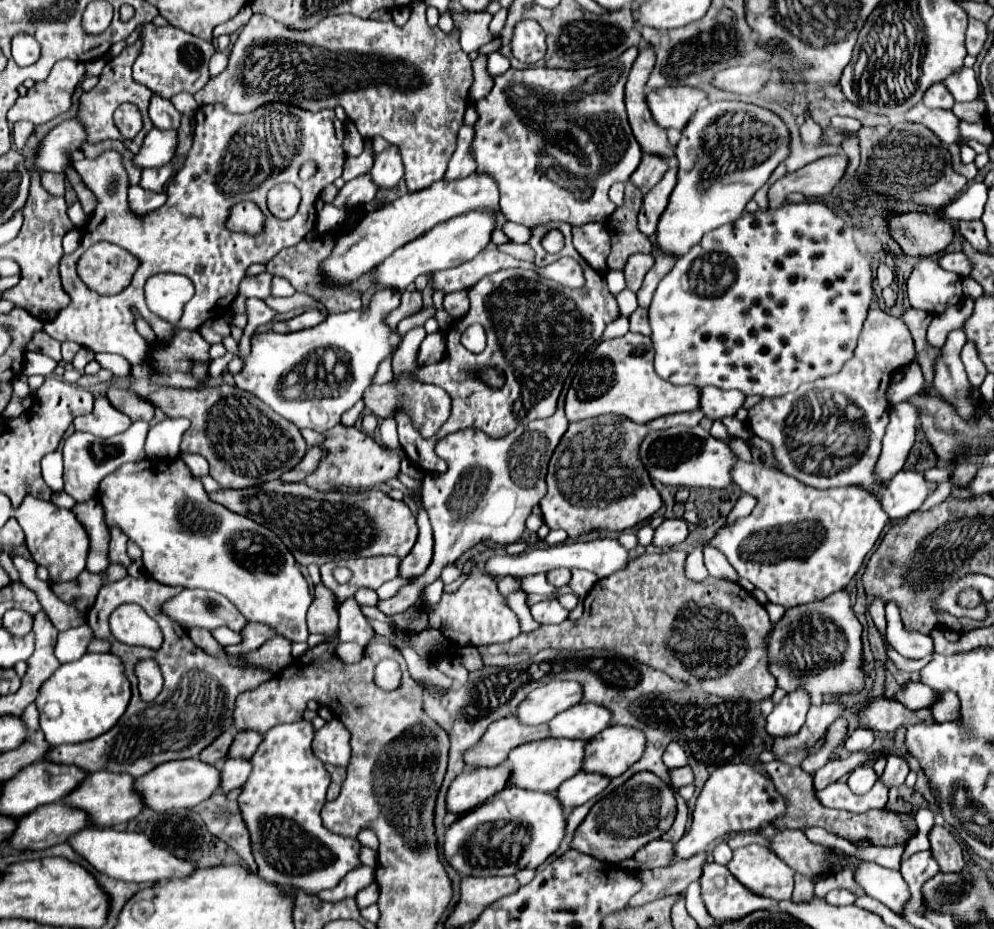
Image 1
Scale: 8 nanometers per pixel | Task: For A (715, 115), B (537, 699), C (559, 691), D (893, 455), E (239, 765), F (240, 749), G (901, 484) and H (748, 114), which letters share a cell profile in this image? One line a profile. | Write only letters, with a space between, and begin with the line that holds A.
A H
B C
D
E
F
G

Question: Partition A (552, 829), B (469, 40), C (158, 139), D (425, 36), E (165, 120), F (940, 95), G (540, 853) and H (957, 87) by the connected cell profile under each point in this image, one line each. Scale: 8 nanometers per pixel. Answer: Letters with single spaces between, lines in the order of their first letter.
A G
B
C
D
E
F
H

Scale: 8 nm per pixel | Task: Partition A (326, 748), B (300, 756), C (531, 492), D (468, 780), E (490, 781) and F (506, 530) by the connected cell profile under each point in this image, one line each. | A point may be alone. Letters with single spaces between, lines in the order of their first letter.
A
B
C F
D E

